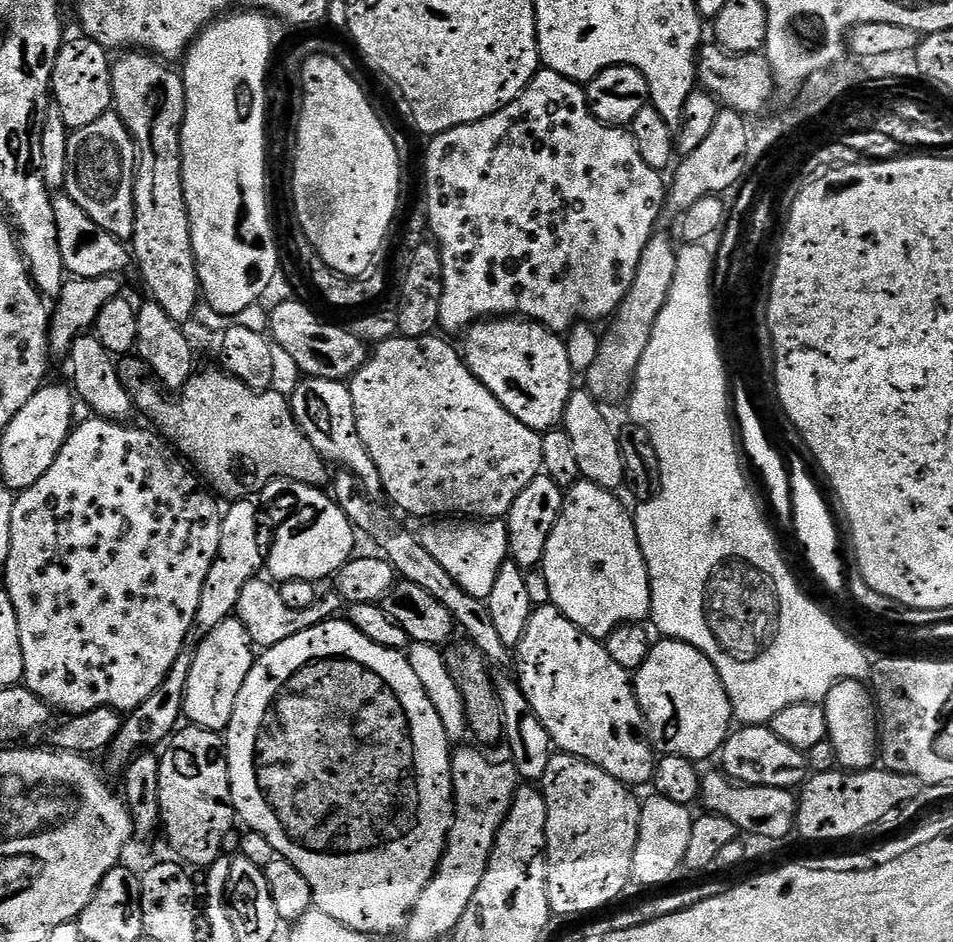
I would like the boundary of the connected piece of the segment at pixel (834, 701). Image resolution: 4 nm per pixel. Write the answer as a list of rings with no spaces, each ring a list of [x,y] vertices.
[[[840,680],[822,703],[826,710],[827,740],[834,746],[837,765],[853,772],[873,767],[878,760],[878,713],[871,691],[859,680]]]

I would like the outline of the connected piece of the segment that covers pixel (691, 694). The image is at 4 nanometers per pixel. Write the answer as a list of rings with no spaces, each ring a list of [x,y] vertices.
[[[660,638],[651,645],[647,658],[634,672],[634,687],[644,719],[648,722],[648,730],[653,749],[666,756],[685,756],[687,760],[701,762],[707,756],[715,757],[724,747],[734,728],[732,703],[726,694],[726,686],[722,686],[722,678],[718,670],[714,670],[714,662],[706,658],[702,650],[690,646],[681,640]]]

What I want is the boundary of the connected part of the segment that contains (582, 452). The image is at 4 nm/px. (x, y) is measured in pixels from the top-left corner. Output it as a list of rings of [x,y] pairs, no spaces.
[[[587,390],[573,391],[568,408],[564,411],[562,427],[566,434],[570,434],[570,443],[574,445],[574,455],[578,461],[578,470],[583,479],[591,484],[602,486],[608,492],[616,492],[625,487],[624,459],[620,449],[620,437],[617,429],[608,425],[604,417],[601,401],[597,400]]]

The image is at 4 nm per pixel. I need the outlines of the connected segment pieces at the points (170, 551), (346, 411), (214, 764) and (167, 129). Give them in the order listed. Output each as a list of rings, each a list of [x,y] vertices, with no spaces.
[[[88,419],[92,420],[85,424],[77,423],[69,432],[68,441],[54,458],[54,466],[50,466],[50,470],[46,470],[46,474],[42,474],[34,486],[15,497],[12,505],[10,554],[2,564],[3,587],[18,618],[18,634],[24,659],[23,683],[26,687],[38,694],[38,698],[42,698],[49,708],[61,708],[68,712],[64,714],[79,714],[99,708],[114,708],[121,714],[127,714],[146,702],[146,698],[150,698],[150,694],[162,686],[166,674],[170,674],[170,666],[174,666],[186,642],[186,634],[194,622],[194,613],[198,610],[198,598],[202,598],[202,582],[206,582],[206,574],[210,574],[210,566],[218,554],[222,508],[216,505],[215,498],[200,485],[201,477],[176,457],[177,449],[172,449],[165,437],[147,427],[124,428],[128,426],[120,422]]]
[[[310,376],[301,379],[300,384],[292,391],[290,403],[300,432],[306,438],[310,438],[310,442],[320,449],[320,454],[325,461],[333,465],[334,463],[341,464],[339,467],[351,472],[356,477],[357,485],[363,488],[369,496],[379,497],[384,487],[380,481],[378,466],[374,466],[374,458],[370,458],[370,450],[362,446],[362,438],[356,433],[351,387],[342,380],[327,380]]]
[[[184,726],[167,741],[166,747],[165,752],[159,753],[162,832],[168,835],[185,865],[204,870],[222,855],[222,840],[238,820],[232,806],[226,740],[219,732]]]
[[[128,50],[117,56],[120,57],[115,57],[112,66],[112,102],[116,115],[122,118],[122,122],[127,126],[128,132],[132,136],[132,140],[136,143],[137,155],[136,170],[132,182],[132,193],[134,194],[134,202],[136,203],[136,221],[134,222],[134,230],[132,231],[132,239],[130,241],[130,252],[134,257],[134,264],[137,264],[137,266],[140,267],[141,278],[148,283],[148,288],[152,291],[151,299],[158,306],[162,306],[162,310],[166,310],[166,314],[170,314],[170,318],[174,323],[184,326],[187,325],[187,320],[191,321],[193,317],[195,317],[196,305],[201,303],[202,300],[200,275],[196,273],[196,259],[192,253],[190,218],[188,217],[188,207],[186,206],[186,198],[184,197],[184,183],[182,182],[182,142],[180,141],[180,131],[184,125],[184,111],[186,110],[184,78],[177,69],[176,72],[172,69],[175,67],[169,66],[165,61],[143,50]]]

